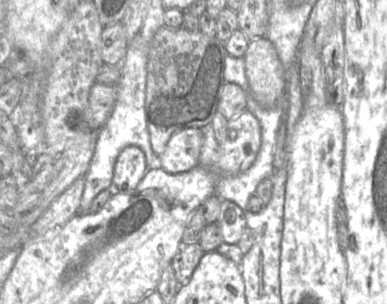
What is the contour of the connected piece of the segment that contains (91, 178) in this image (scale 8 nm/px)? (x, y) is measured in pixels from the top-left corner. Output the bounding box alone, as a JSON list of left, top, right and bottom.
[80,33,158,212]

